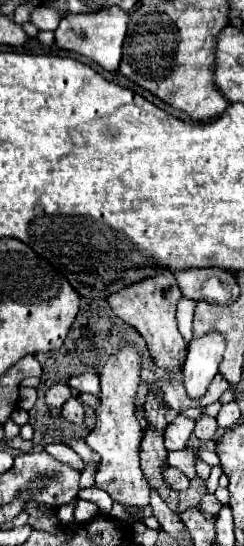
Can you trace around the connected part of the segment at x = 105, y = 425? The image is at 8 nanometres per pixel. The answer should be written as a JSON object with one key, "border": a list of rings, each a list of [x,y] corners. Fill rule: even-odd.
{"border":[[[124,342],[116,348],[116,352],[106,360],[100,372],[100,406],[96,408],[96,426],[86,436],[86,444],[100,454],[100,468],[96,472],[96,488],[106,490],[114,502],[124,506],[142,508],[150,498],[150,484],[144,478],[140,468],[140,440],[142,428],[136,418],[136,390],[140,386],[140,370],[142,356],[138,354],[136,344]]]}

